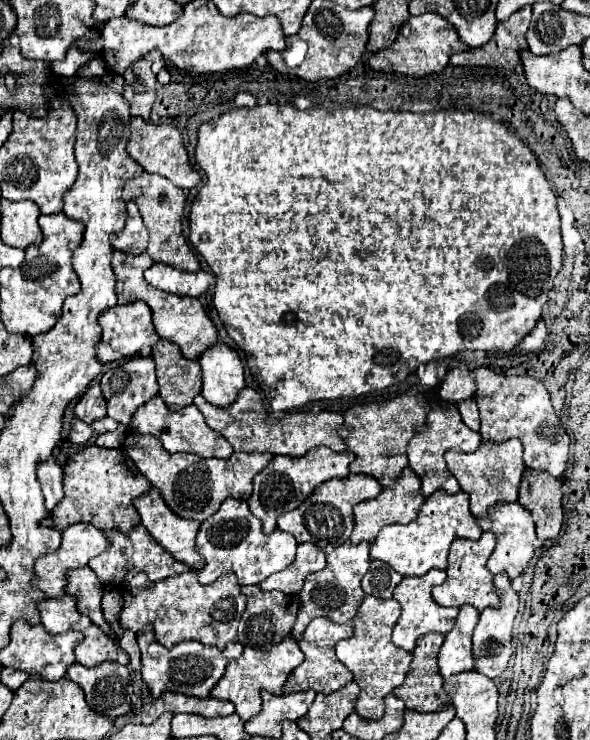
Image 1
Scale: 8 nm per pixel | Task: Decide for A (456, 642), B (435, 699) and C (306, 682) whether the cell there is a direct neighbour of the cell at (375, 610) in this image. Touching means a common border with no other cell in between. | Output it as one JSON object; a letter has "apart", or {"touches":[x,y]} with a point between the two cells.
{"A":"apart","B":{"touches":[405,674]},"C":{"touches":[338,659]}}

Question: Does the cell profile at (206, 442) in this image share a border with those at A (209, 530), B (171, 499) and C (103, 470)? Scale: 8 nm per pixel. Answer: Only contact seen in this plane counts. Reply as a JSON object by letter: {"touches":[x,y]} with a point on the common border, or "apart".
{"A":"apart","B":{"touches":[179,452]},"C":"apart"}

